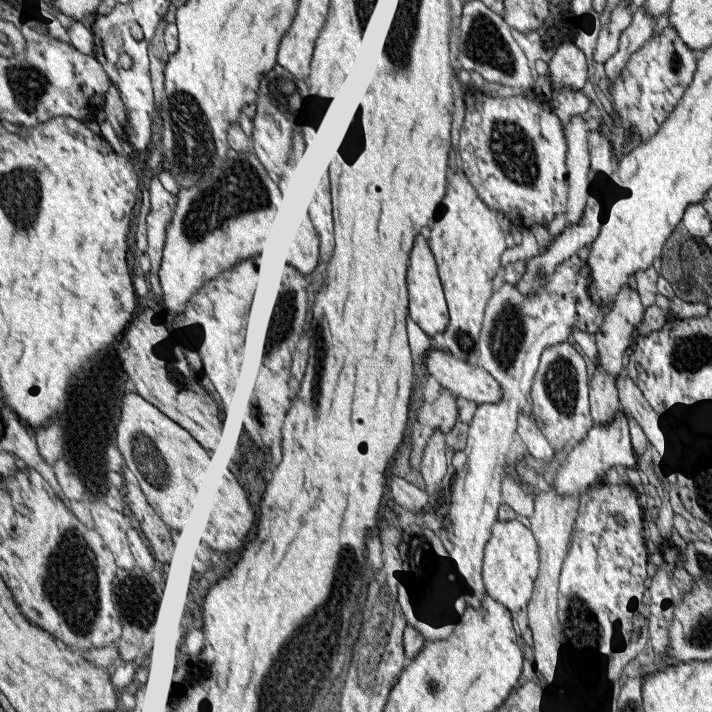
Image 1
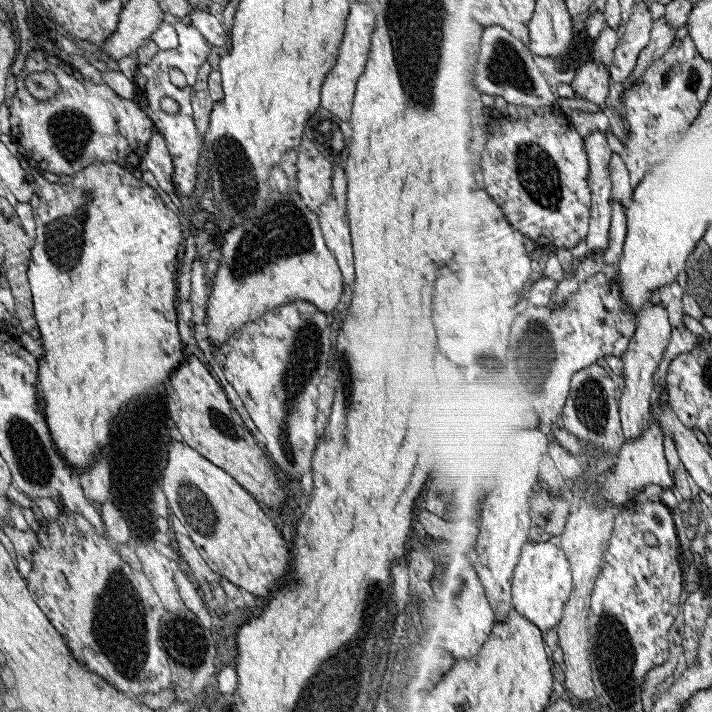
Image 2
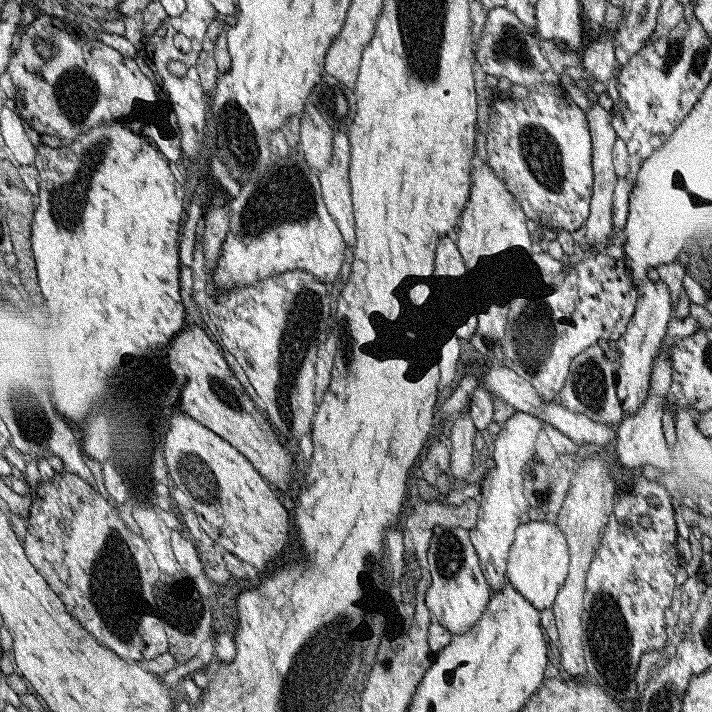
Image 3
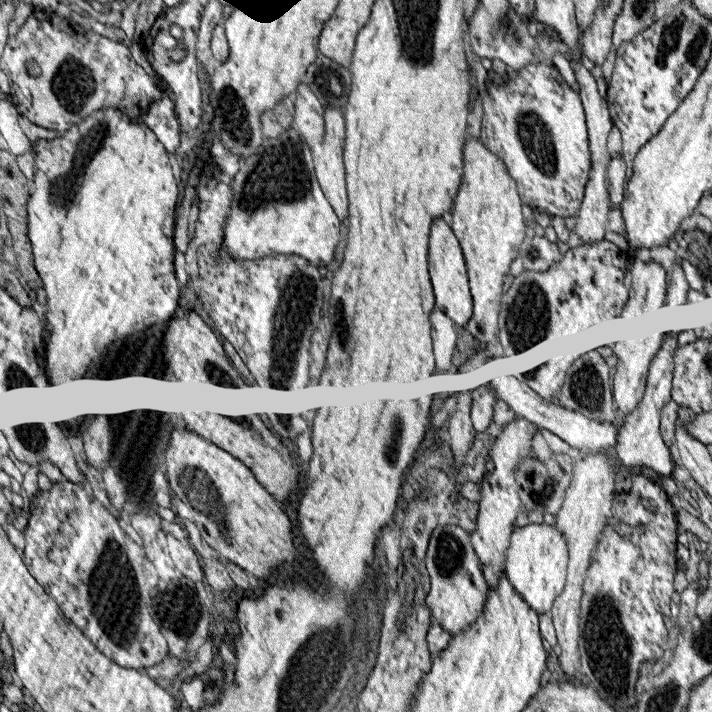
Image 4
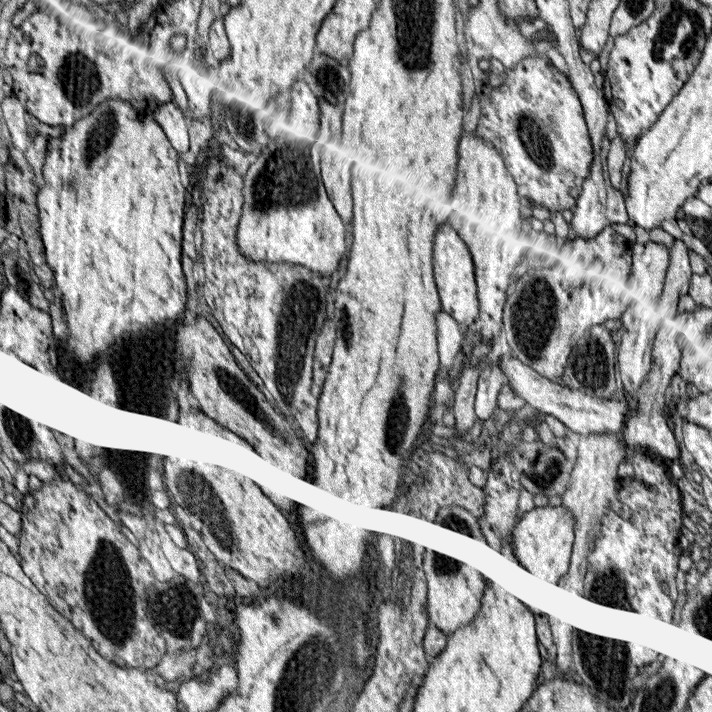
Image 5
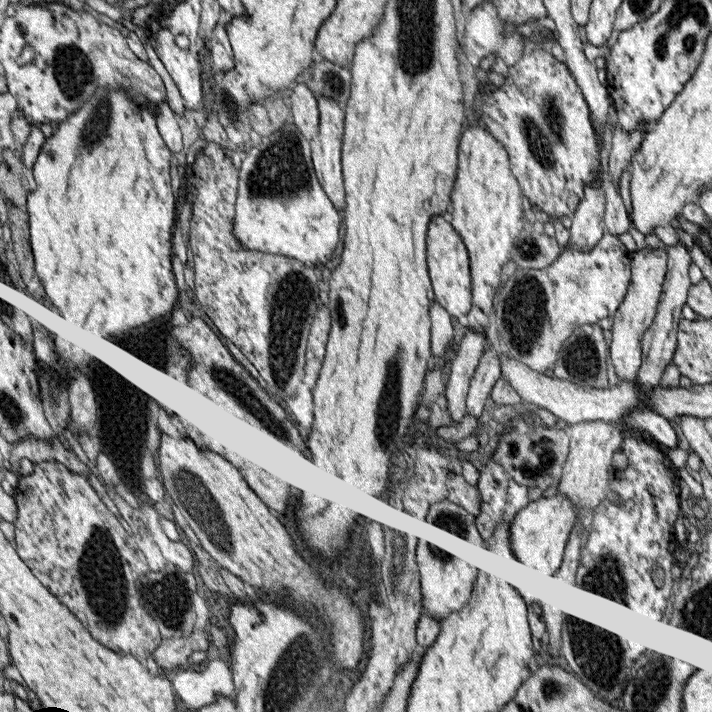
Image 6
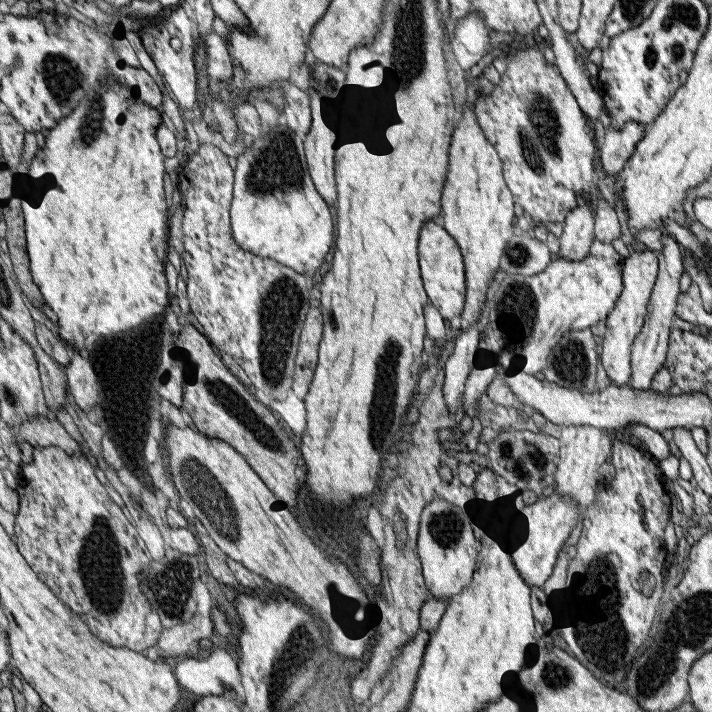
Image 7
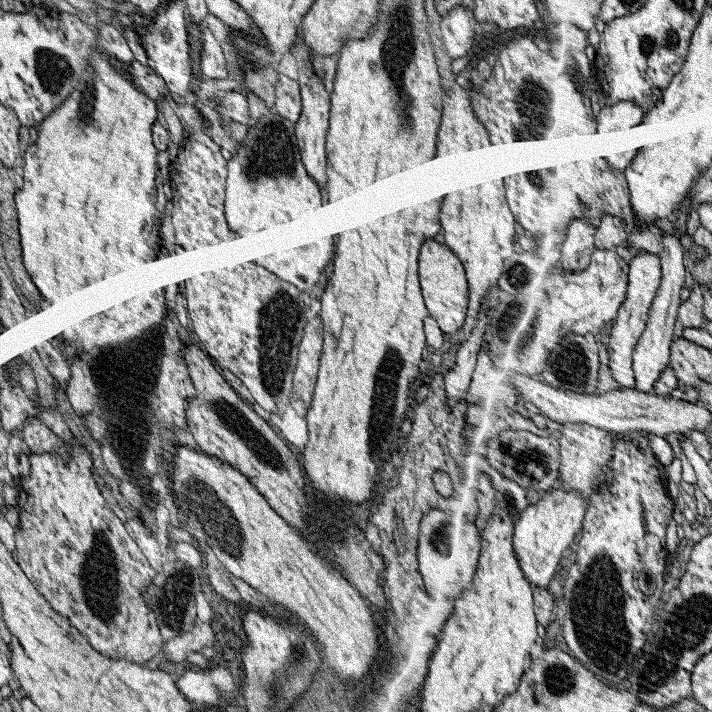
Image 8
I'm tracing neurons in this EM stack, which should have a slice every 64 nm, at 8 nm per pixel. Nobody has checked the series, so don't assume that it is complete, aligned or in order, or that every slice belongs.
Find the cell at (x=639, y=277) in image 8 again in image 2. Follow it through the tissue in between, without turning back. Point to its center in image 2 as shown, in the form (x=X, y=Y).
(x=651, y=340)

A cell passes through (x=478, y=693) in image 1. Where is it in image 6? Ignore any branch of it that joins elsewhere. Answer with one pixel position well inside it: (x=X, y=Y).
(x=473, y=670)

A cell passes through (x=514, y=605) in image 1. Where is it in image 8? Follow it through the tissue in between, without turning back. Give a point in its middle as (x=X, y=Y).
(x=546, y=529)

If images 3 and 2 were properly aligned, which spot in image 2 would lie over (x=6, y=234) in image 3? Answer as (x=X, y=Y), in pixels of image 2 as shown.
(x=0, y=268)

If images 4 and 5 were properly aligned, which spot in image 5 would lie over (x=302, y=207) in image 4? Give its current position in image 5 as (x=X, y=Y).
(x=311, y=219)

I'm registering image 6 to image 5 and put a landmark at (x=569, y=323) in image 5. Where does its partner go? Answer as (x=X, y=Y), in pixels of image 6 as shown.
(x=564, y=325)

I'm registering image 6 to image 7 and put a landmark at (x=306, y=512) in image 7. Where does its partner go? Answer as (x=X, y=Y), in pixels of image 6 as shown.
(x=300, y=524)

